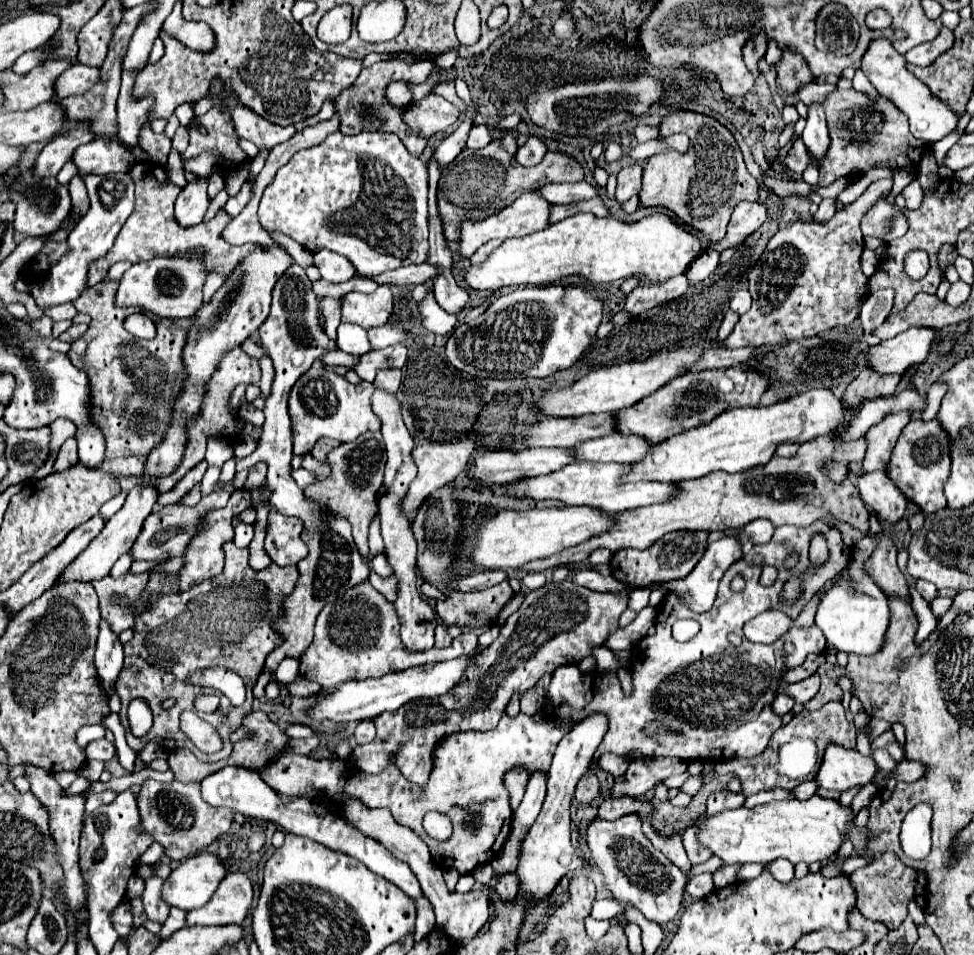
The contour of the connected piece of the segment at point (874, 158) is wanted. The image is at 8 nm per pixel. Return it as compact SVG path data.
M836 89L824 101L826 121L830 131L830 147L826 155L816 161L806 149L802 137L792 141L792 149L788 151L786 165L794 173L802 173L810 163L814 163L820 171L818 185L828 185L838 177L866 173L872 167L890 167L890 169L908 169L916 171L920 161L928 155L930 143L916 139L908 129L908 117L884 95L878 93L876 101L866 93L858 93L854 89Z

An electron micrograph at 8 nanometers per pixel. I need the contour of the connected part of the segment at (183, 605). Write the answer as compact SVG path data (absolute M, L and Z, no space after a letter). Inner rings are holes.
M228 541L224 545L226 553L226 565L224 571L212 579L206 579L198 585L194 585L190 591L184 593L152 593L152 599L144 611L134 611L134 637L124 645L124 671L120 673L120 683L116 683L116 693L120 697L122 709L120 709L120 723L126 729L126 741L128 745L140 753L146 743L158 743L164 751L172 751L178 747L186 747L190 751L196 751L196 757L200 761L220 761L230 757L232 743L228 741L228 735L242 727L242 719L252 711L252 687L256 685L258 677L264 671L266 657L270 651L274 651L278 645L282 645L284 637L276 633L272 627L278 617L282 615L284 599L294 591L298 581L298 569L296 567L280 567L276 563L270 563L262 571L254 571L250 567L250 549L236 547L234 541ZM210 667L226 667L234 673L238 673L244 679L246 685L246 701L240 707L228 707L228 729L218 729L218 715L226 715L226 697L210 687L198 687L188 681L188 675L194 671L204 671ZM170 671L176 675L174 687L162 685L162 675ZM198 693L216 693L220 695L220 711L216 713L202 713L202 719L214 725L218 735L222 737L224 745L218 753L202 753L196 749L192 741L182 733L180 729L180 713L190 711L194 697ZM144 697L154 713L154 727L144 737L134 737L128 719L126 719L126 707L130 699ZM166 697L176 699L176 709L164 713L162 701Z

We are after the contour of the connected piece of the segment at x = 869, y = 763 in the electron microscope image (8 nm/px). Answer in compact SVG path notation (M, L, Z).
M830 743L824 751L824 761L816 775L816 783L820 789L846 791L856 785L866 785L876 773L874 759L866 759L856 749L840 747L838 743Z

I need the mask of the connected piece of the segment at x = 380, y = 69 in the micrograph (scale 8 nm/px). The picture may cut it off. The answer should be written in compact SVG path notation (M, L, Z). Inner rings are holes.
M386 61L386 63L374 63L372 67L366 67L358 79L352 83L352 87L344 89L338 97L336 97L336 113L344 115L344 123L340 125L340 131L346 135L354 135L361 131L392 131L396 133L400 140L414 155L418 157L424 147L426 147L426 139L420 139L418 135L414 135L404 121L400 119L400 107L390 107L384 101L384 89L388 83L392 81L414 81L414 83L424 83L428 81L428 77L434 71L434 63L432 61L418 61L414 65L406 65L402 61Z

